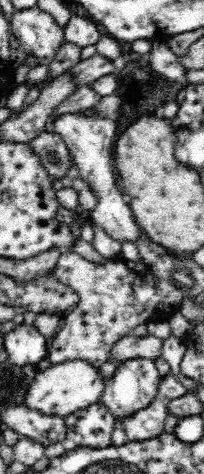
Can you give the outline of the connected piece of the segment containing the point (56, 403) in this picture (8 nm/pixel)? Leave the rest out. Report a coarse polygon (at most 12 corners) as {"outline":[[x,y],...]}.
{"outline":[[76,359],[35,373],[24,403],[65,418],[101,401],[105,379]]}

